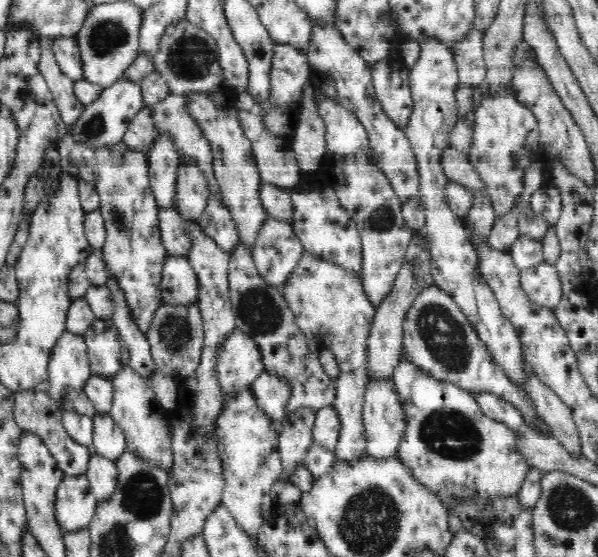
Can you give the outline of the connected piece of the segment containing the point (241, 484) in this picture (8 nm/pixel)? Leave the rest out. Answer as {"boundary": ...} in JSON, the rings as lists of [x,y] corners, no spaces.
{"boundary":[[[251,390],[239,394],[223,413],[217,416],[215,422],[218,424],[218,454],[223,459],[223,477],[227,483],[222,504],[250,539],[257,541],[260,526],[272,517],[276,505],[272,501],[270,490],[283,472],[278,453],[278,434],[282,424],[268,419],[257,408]]]}

